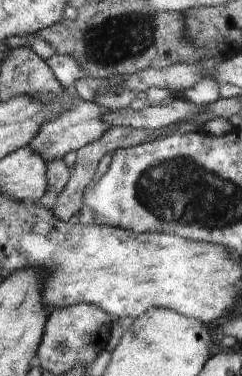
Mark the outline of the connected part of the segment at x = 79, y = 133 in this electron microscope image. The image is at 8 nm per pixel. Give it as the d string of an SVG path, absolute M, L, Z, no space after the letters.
M76 93L75 106L57 115L57 118L46 120L32 138L28 146L40 154L46 163L63 159L69 151L78 151L82 146L96 141L109 127L101 120L101 115L108 112L98 104L87 102Z

